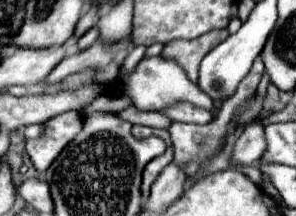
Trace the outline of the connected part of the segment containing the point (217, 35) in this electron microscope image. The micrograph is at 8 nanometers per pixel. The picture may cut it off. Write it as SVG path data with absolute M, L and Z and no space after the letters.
M212 30L208 34L202 34L194 40L172 40L164 46L162 54L164 58L176 58L180 66L184 66L188 78L192 82L198 82L198 68L202 58L220 42L228 38L228 30Z

